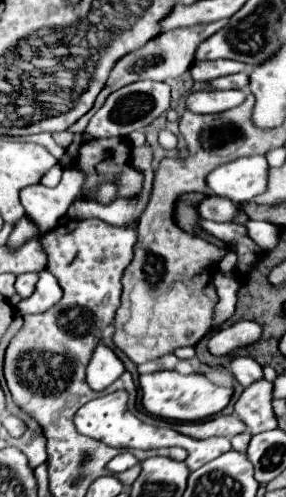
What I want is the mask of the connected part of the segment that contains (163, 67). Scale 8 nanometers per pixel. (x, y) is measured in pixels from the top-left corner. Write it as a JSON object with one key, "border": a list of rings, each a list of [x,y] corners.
{"border":[[[221,19],[217,23],[209,23],[209,25],[197,25],[197,27],[189,27],[189,29],[177,29],[177,31],[167,31],[167,33],[161,33],[157,35],[155,39],[151,39],[145,47],[137,49],[137,51],[131,51],[129,55],[125,55],[123,59],[117,61],[117,65],[113,67],[113,71],[109,73],[109,79],[103,87],[103,91],[99,93],[93,109],[87,112],[76,123],[67,129],[71,133],[83,133],[87,127],[93,113],[105,103],[107,97],[117,91],[119,87],[125,87],[129,83],[135,83],[135,81],[143,81],[143,79],[151,79],[151,81],[165,81],[167,77],[179,77],[183,75],[191,63],[193,63],[193,51],[197,49],[197,45],[201,41],[205,41],[207,37],[211,37],[213,33],[217,33],[219,29],[223,29],[225,25],[229,23],[229,19]]]}

